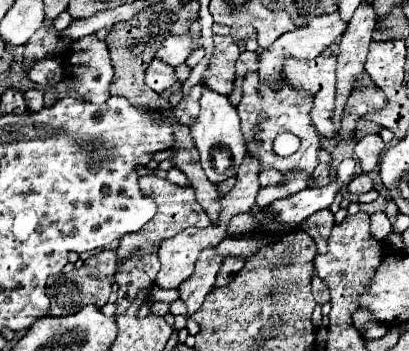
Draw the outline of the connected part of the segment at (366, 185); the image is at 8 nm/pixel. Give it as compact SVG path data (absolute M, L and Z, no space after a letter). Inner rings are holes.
M359 174L355 180L351 180L347 190L353 194L365 194L365 192L373 190L373 180L367 174Z

